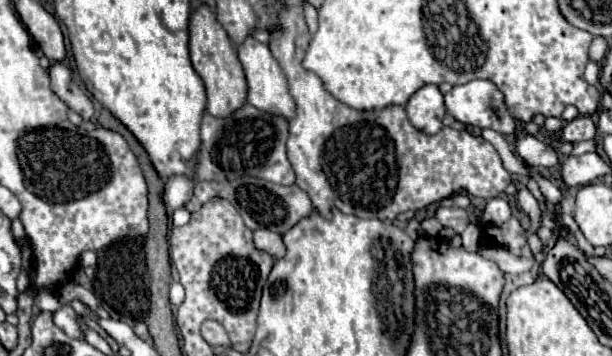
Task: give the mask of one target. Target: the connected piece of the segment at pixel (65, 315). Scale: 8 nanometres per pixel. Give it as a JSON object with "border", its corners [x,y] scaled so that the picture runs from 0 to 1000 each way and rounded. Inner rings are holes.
{"border":[[[105,854],[95,876],[88,876],[88,904],[92,904],[95,921],[101,921],[111,944],[127,944],[127,949],[134,949],[134,927],[131,927],[131,916],[127,916],[127,904],[124,904],[124,876],[121,876],[111,854]]]}

